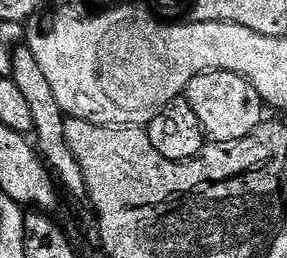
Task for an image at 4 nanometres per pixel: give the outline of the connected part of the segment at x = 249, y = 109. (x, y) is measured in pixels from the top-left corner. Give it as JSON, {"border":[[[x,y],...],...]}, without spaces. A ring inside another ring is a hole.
{"border":[[[208,70],[205,74],[198,74],[188,84],[185,97],[193,112],[197,112],[197,120],[201,120],[203,133],[211,142],[241,140],[252,134],[265,118],[265,103],[257,88],[253,88],[253,84],[233,72]]]}

